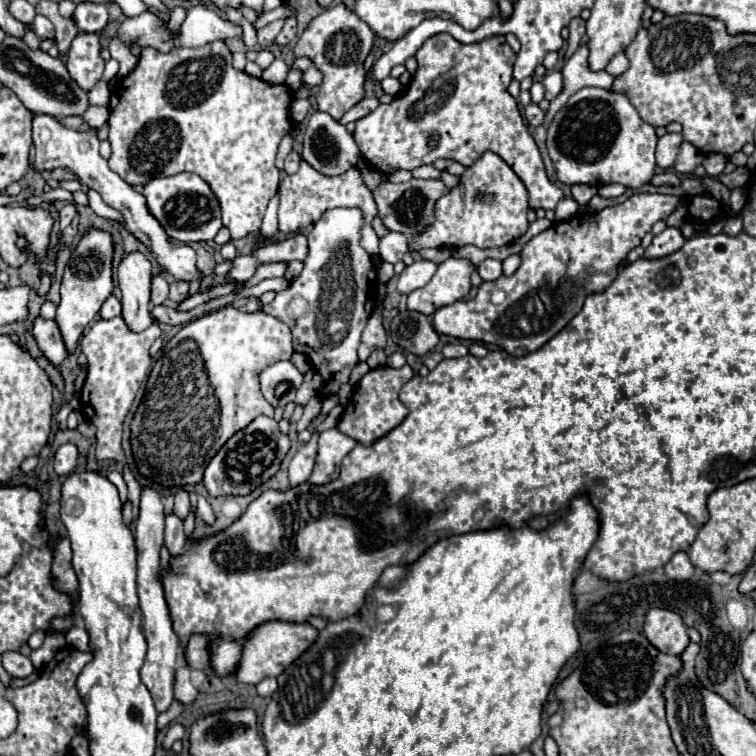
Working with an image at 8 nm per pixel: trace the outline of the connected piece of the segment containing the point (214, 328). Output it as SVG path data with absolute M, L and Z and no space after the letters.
M227 305L187 323L163 347L161 357L149 375L143 401L131 423L131 447L141 475L165 487L199 483L211 457L233 433L243 429L251 417L257 417L261 413L269 415L271 405L265 399L261 405L259 373L281 359L291 359L291 355L293 343L289 327L265 311L247 313Z

